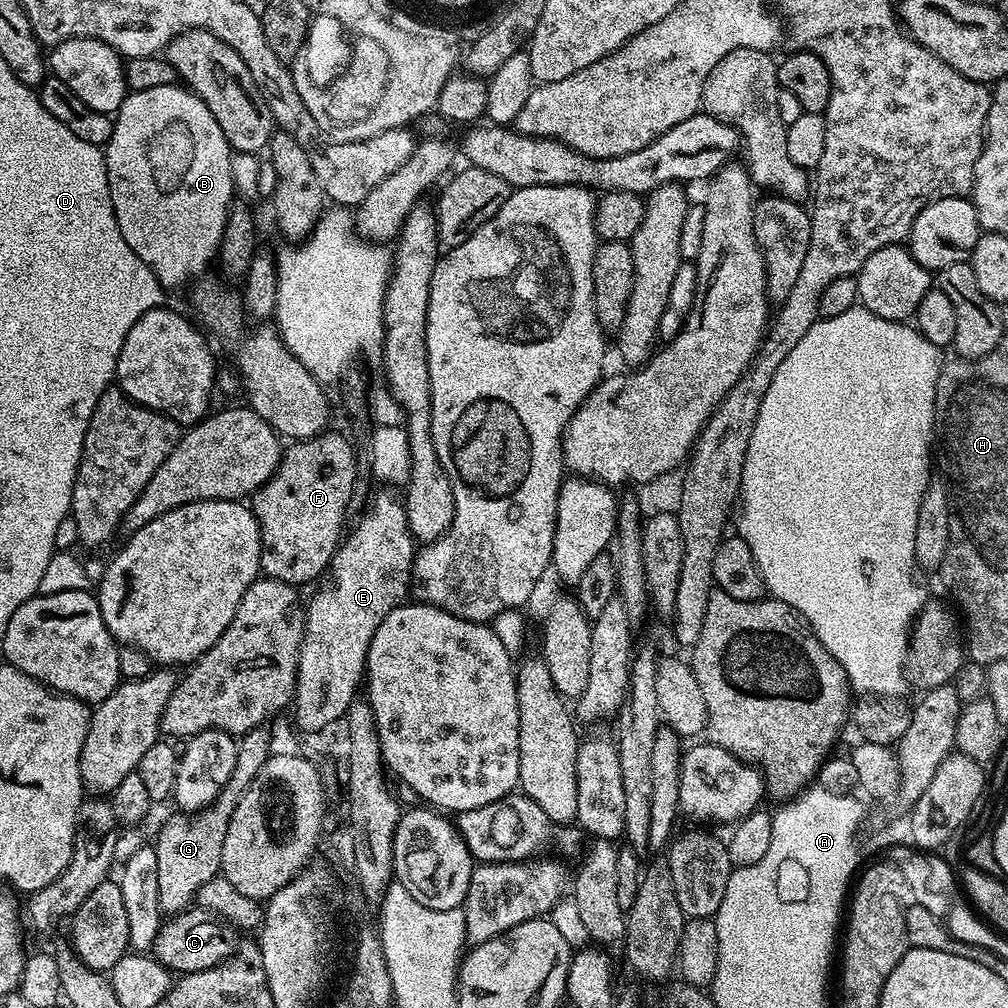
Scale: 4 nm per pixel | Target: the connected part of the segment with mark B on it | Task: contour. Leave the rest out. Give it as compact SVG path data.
M176 84L129 92L114 114L112 133L103 150L110 202L114 206L118 230L122 230L122 238L126 238L126 246L150 266L161 288L171 290L182 287L187 280L195 281L201 275L199 272L217 259L228 210L234 203L234 153L206 102L187 87Z

